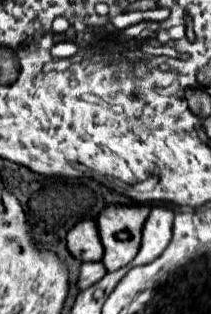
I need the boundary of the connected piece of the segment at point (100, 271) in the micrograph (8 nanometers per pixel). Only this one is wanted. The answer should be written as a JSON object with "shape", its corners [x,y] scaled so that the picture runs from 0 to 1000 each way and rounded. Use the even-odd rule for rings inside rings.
{"shape":[[[393,838],[384,857],[374,857],[374,889],[365,889],[365,914],[374,920],[412,920],[431,914],[441,901],[460,901],[488,876],[498,876],[498,850],[488,838]]]}

